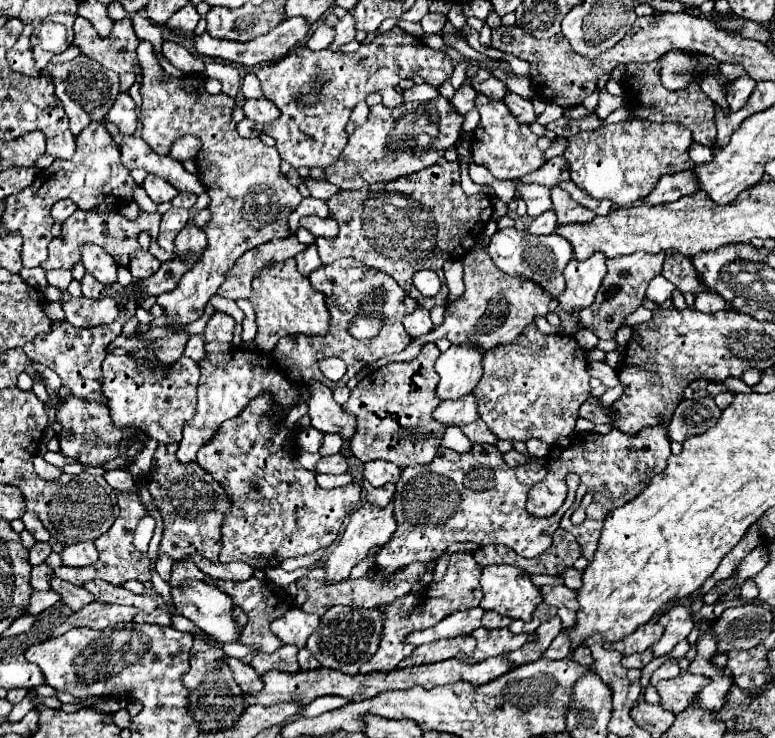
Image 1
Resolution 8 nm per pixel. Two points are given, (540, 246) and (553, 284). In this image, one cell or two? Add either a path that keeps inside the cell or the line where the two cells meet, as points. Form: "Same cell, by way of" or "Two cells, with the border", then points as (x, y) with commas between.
Same cell, by way of (549, 265)

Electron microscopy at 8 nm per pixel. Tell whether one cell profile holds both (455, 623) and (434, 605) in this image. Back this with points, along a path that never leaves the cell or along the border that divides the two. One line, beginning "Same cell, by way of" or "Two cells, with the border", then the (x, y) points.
Two cells, with the border (408, 635), (413, 633), (415, 629), (421, 630), (435, 626), (440, 620), (447, 618), (450, 614), (457, 611), (470, 610), (470, 608), (480, 605)

